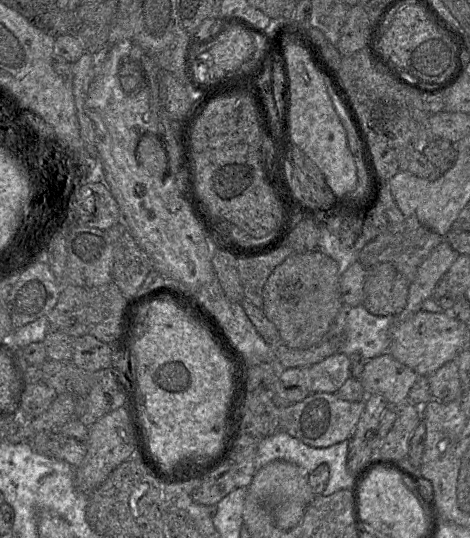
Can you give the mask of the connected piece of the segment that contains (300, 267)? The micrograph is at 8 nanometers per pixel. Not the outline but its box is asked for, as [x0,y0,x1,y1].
[262,249,342,349]

